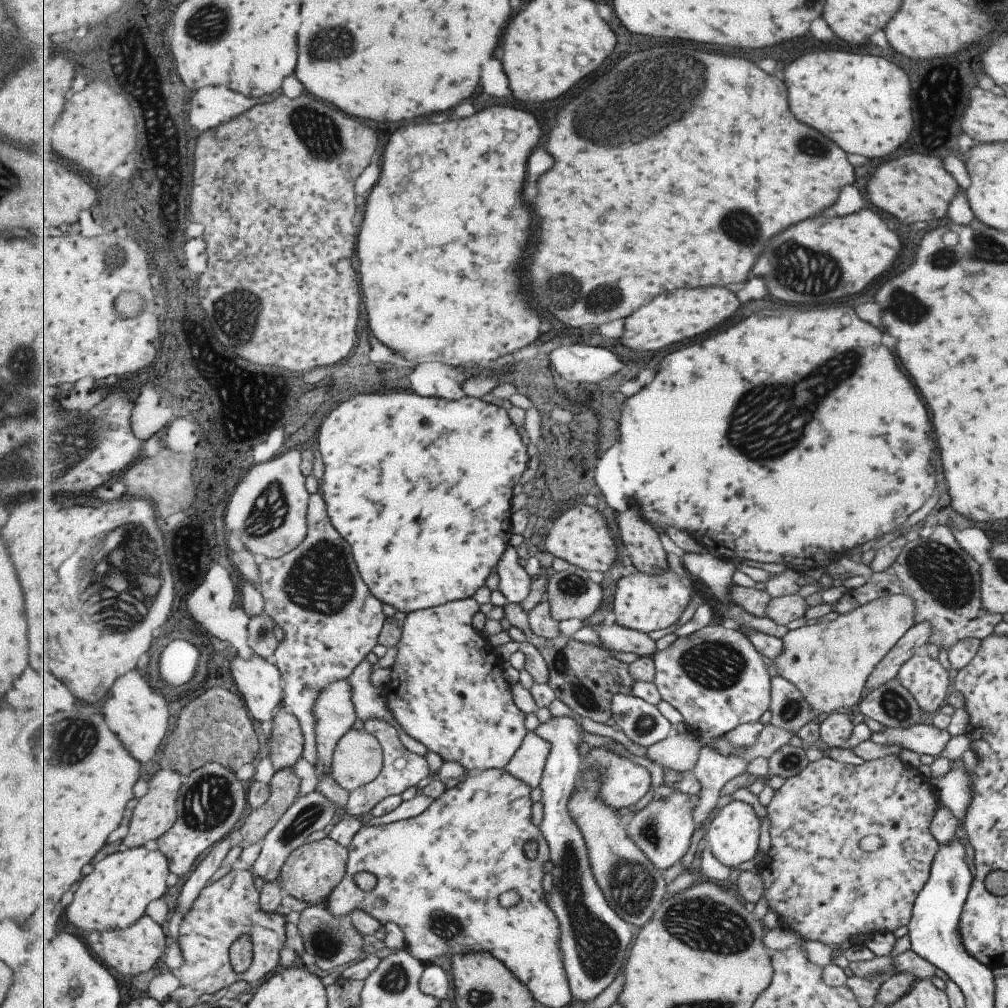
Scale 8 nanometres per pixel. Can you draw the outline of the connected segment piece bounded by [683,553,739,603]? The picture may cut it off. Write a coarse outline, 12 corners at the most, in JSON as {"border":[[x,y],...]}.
{"border":[[686,553],[683,566],[717,602],[737,603],[729,589],[739,566],[713,554]]}

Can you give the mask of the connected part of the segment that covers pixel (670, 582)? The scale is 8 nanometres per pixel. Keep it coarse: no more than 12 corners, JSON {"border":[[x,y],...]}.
{"border":[[671,569],[617,582],[616,622],[644,633],[669,628],[691,602]]}

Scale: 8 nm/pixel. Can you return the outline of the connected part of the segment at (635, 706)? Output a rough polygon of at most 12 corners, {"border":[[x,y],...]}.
{"border":[[635,695],[612,698],[615,727],[649,748],[673,733],[659,708]]}

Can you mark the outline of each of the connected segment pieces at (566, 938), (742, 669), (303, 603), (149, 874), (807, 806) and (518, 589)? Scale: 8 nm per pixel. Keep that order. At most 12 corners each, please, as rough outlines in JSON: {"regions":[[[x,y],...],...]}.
{"regions":[[[581,722],[533,731],[552,746],[539,826],[570,989],[586,1004],[627,966],[637,931],[609,904],[568,809]],[[713,622],[657,651],[654,683],[704,741],[772,706],[754,642]],[[322,492],[308,538],[260,564],[282,706],[317,766],[312,708],[373,652],[384,602]],[[164,852],[94,864],[60,922],[88,935],[126,929],[169,890]],[[898,755],[767,806],[768,910],[840,945],[909,922],[938,847]],[[514,546],[495,570],[497,589],[508,602],[522,605],[533,579],[521,566]]]}

